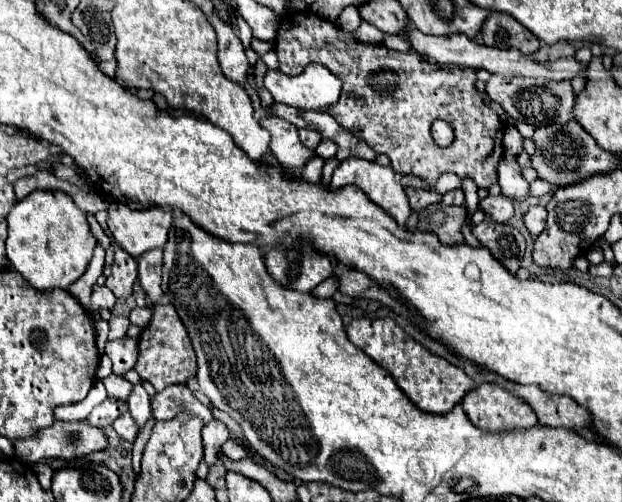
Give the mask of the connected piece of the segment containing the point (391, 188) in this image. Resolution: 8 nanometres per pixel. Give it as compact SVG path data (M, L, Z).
M346 158L334 170L332 186L340 188L346 184L356 184L368 194L368 198L374 204L392 214L394 220L400 222L400 226L406 224L410 204L402 184L396 182L392 166L380 166L376 162L368 162L362 158Z

